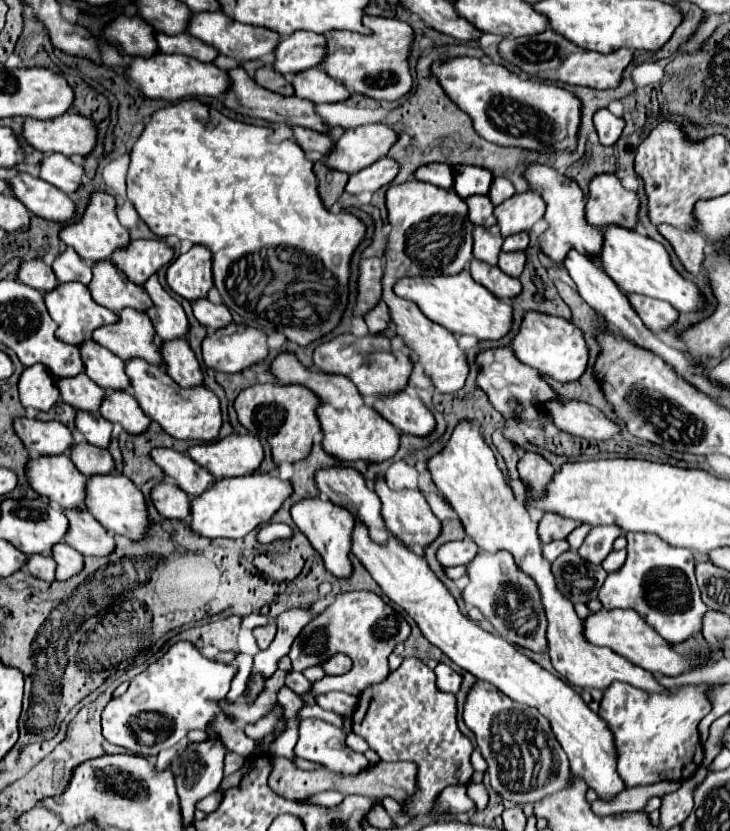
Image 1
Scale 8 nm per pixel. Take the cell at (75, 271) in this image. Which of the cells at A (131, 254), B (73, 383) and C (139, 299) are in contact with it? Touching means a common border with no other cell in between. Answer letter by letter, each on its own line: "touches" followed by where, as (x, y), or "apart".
A: apart
B: apart
C: touches (92, 276)

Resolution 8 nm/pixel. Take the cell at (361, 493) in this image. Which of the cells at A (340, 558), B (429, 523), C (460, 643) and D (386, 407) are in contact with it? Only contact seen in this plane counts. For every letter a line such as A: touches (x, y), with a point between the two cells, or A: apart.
A: touches (338, 505)
B: touches (380, 508)
C: touches (369, 535)
D: apart

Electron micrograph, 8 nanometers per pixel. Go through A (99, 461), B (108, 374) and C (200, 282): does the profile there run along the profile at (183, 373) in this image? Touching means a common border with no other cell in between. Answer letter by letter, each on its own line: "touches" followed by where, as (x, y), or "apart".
A: apart
B: apart
C: apart

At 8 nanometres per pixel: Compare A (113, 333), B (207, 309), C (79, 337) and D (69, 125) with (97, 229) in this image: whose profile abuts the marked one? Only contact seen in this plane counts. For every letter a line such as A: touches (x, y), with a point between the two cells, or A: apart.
A: apart
B: apart
C: apart
D: apart

